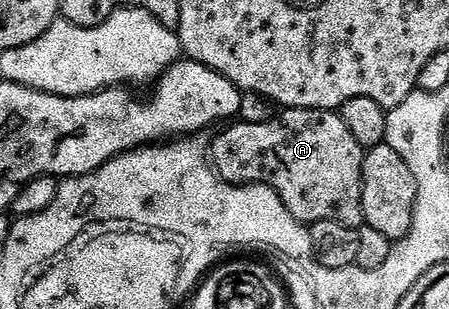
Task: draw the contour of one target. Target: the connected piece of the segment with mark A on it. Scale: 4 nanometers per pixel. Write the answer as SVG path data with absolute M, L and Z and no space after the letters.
M283 109L276 119L264 123L232 122L212 143L209 143L209 162L216 175L224 183L244 187L250 183L263 183L285 201L285 209L293 213L297 221L305 225L317 221L341 221L356 229L364 226L363 221L363 157L365 149L349 128L345 126L342 114L334 111L313 109Z

